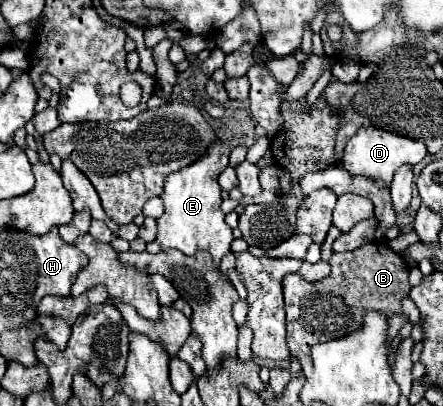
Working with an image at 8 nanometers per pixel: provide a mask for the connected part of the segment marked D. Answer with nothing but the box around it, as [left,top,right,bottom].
[341,126,427,184]

